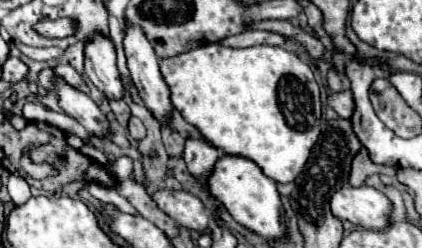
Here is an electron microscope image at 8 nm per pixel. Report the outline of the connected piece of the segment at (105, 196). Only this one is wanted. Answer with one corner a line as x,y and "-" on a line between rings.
83,182
83,188
91,196
95,196
97,200
101,200
101,202
109,202
109,204
117,206
119,210
127,212
127,214
137,214
137,210
123,196
119,196
111,186
101,186
101,184
95,184
95,182

